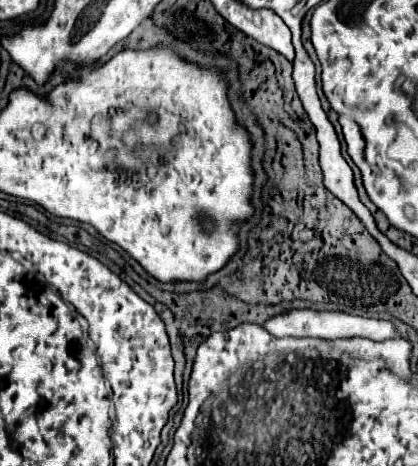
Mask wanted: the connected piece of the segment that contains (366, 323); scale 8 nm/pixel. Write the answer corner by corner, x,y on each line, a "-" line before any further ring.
293,308
287,310
283,314
271,316
269,320
263,322
263,328
273,334
273,336
295,336
295,338
303,338
303,336
311,336
311,338
325,338
325,340
335,340
335,338
353,338
353,336
361,336
361,338
369,338
369,340
387,340
387,338
397,338
399,332
393,326
393,322
389,320
377,320
377,318
363,318
363,316
353,316
347,312
331,312
331,310
309,310
309,308

